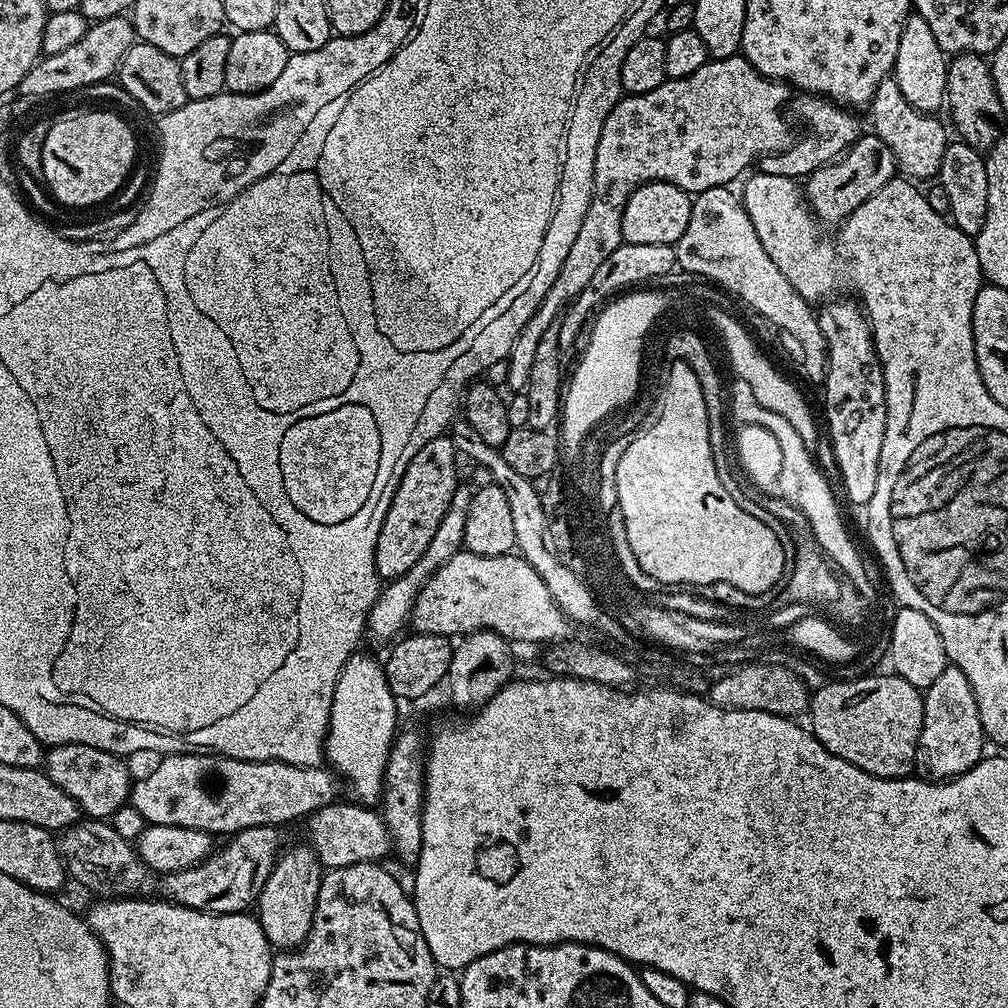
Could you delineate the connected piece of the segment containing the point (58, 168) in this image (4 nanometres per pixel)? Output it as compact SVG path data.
M72 112L51 123L46 144L42 147L42 166L45 172L43 183L52 191L53 198L68 208L88 208L110 199L123 186L136 160L136 136L131 126L112 112Z

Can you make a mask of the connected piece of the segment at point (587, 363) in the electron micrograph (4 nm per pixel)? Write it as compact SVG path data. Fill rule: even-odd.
M650 288L632 290L613 299L600 310L588 336L590 342L574 372L571 382L569 379L562 398L560 415L560 427L562 426L560 444L562 448L567 444L576 444L576 440L580 440L580 432L587 431L588 425L601 416L598 412L603 413L605 409L612 408L612 405L619 404L619 402L624 400L624 397L629 396L629 393L632 392L632 384L636 382L636 368L644 363L645 349L640 344L642 334L648 328L648 324L652 322L652 318L662 310L662 306L665 306L666 298L666 292L662 290L659 293L650 291ZM590 406L598 408L596 416L592 416L592 418L590 418L590 414L586 416L586 408L590 408Z

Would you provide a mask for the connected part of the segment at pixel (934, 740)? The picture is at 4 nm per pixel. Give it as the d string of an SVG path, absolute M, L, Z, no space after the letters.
M950 664L934 682L931 689L923 693L924 728L920 731L918 749L919 767L924 767L933 781L951 780L969 772L978 761L983 759L986 737L978 718L978 706L966 679L966 674L956 665Z

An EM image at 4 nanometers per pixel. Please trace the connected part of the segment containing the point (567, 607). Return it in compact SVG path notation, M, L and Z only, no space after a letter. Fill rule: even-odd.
M463 418L457 419L451 425L450 435L452 445L456 447L457 453L461 457L469 456L472 464L481 464L490 470L492 483L497 484L506 494L508 505L510 505L510 515L514 517L514 538L516 539L515 551L534 571L538 578L546 582L554 602L564 612L569 621L577 620L580 624L588 624L592 619L598 616L597 608L594 604L592 594L577 579L577 575L569 572L568 565L563 565L556 557L551 546L546 542L544 537L544 523L546 514L542 510L542 498L540 497L540 488L531 480L527 480L522 474L517 474L509 464L506 463L503 451L486 446L474 430Z

